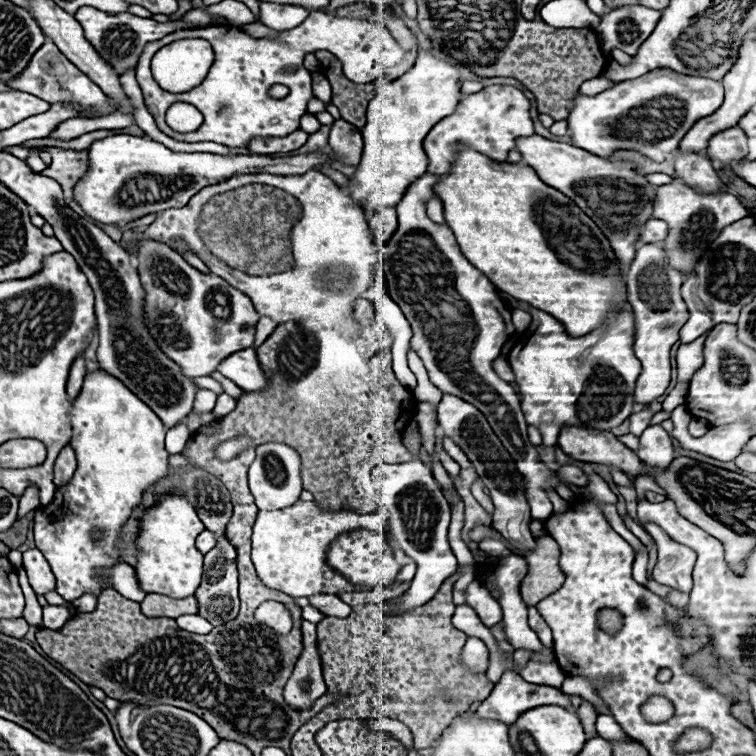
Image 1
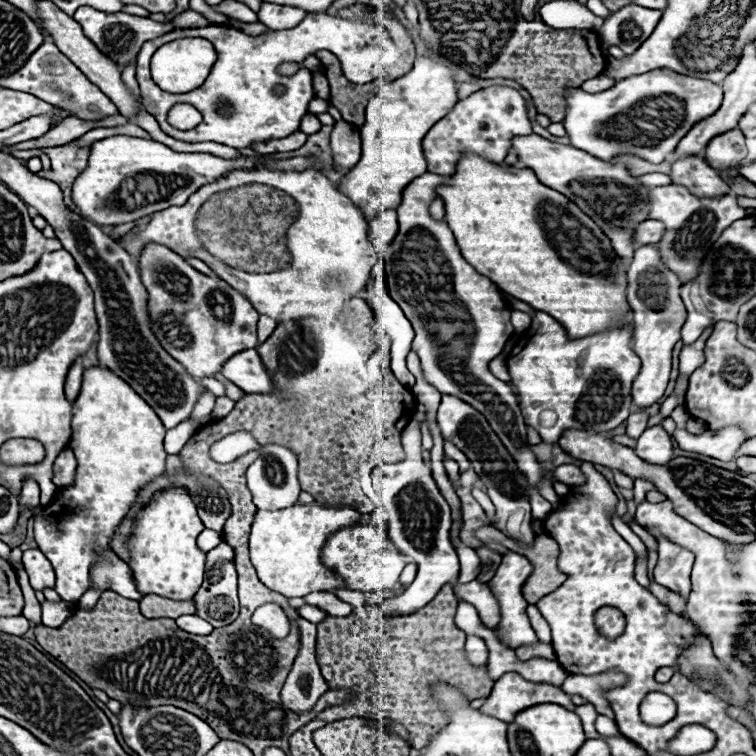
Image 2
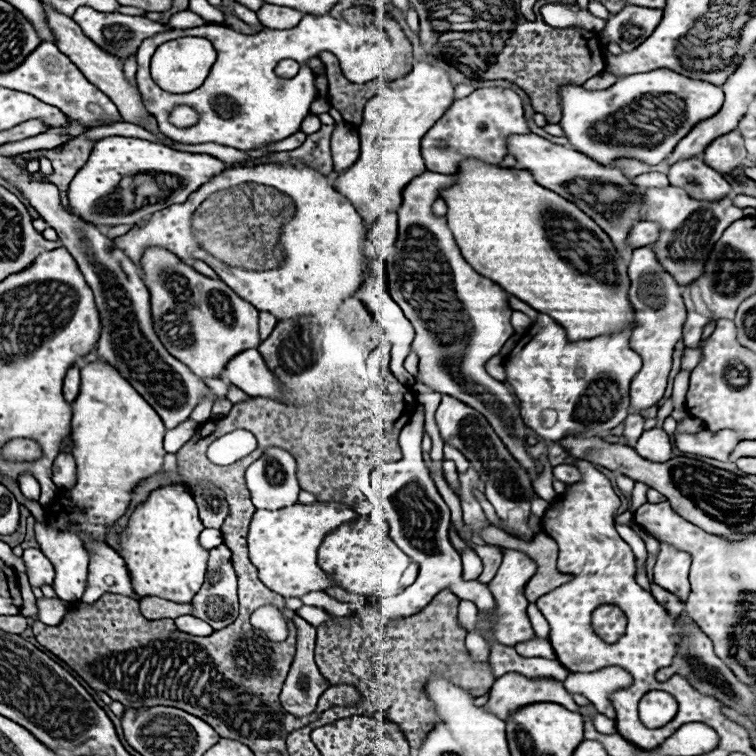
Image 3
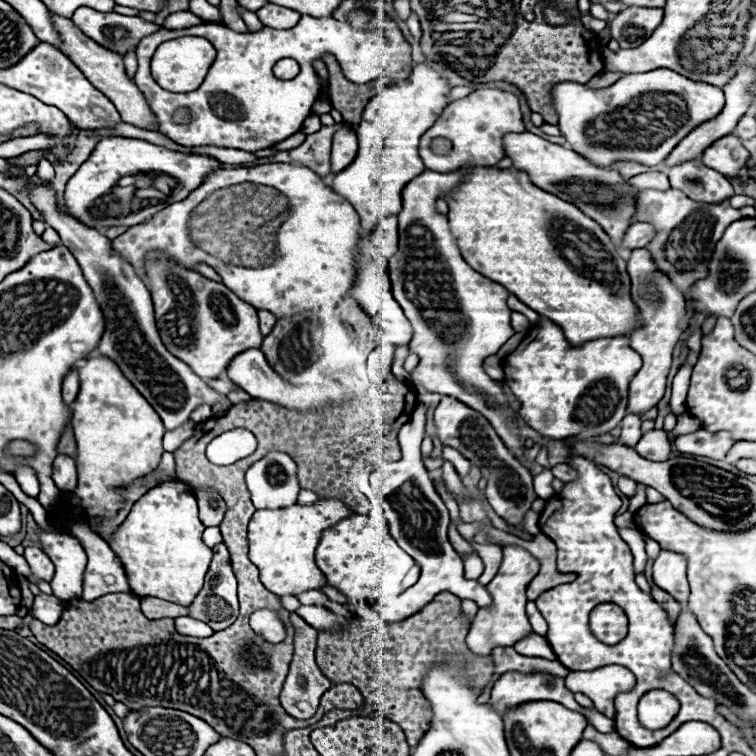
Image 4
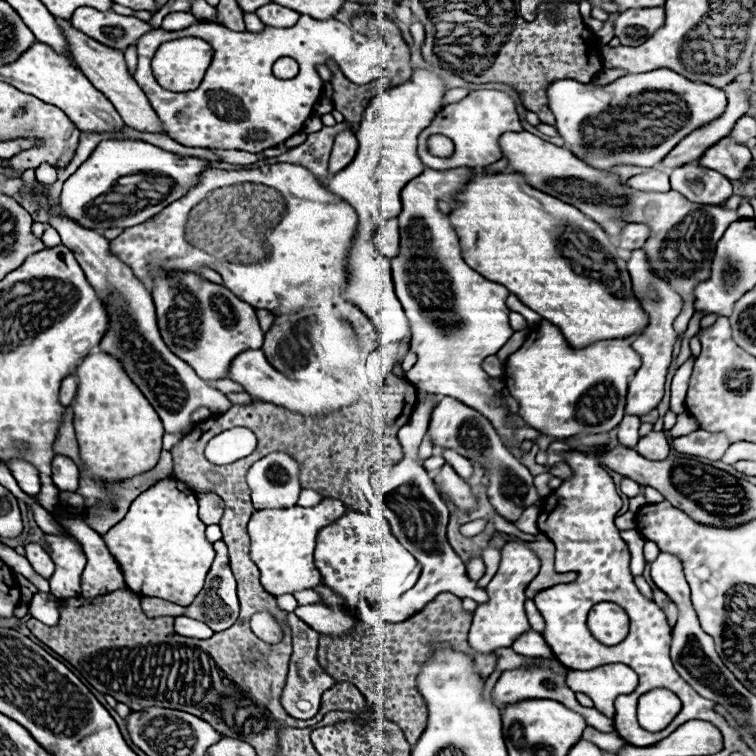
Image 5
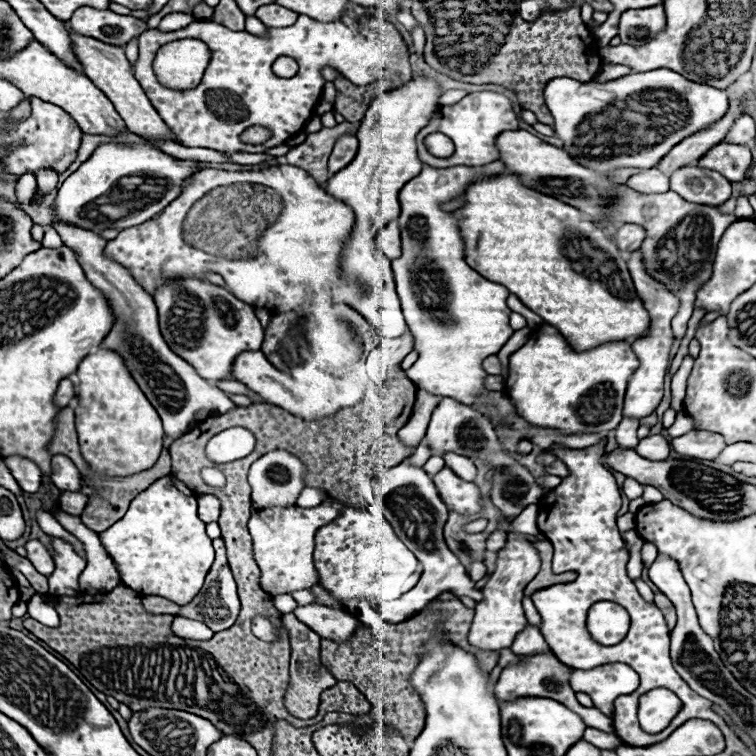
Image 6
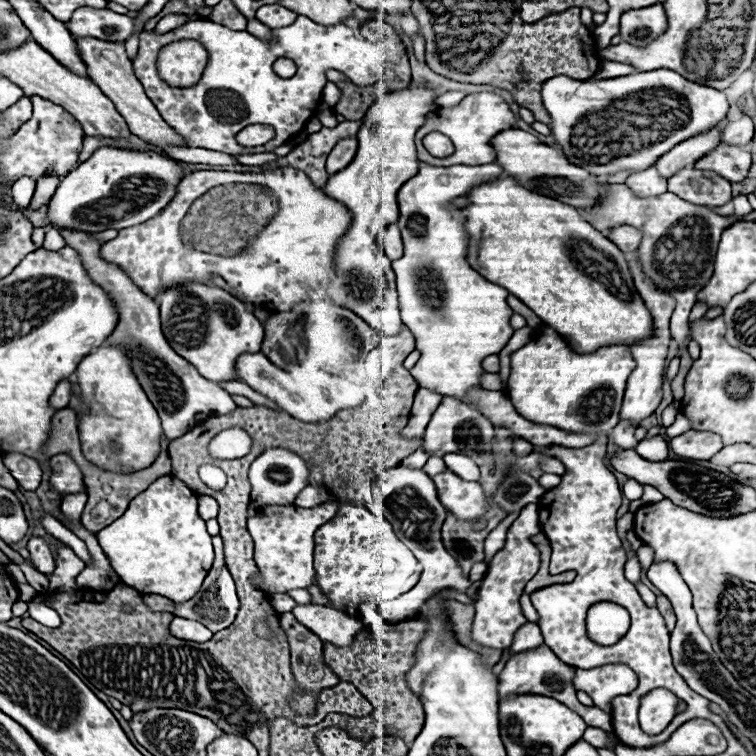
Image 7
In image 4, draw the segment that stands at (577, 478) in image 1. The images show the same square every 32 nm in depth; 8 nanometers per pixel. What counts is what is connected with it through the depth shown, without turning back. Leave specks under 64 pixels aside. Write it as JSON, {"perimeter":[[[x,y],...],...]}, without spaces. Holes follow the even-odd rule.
{"perimeter":[[[556,464],[552,468],[552,474],[554,474],[554,478],[558,478],[562,482],[572,482],[578,478],[578,472],[570,464]]]}

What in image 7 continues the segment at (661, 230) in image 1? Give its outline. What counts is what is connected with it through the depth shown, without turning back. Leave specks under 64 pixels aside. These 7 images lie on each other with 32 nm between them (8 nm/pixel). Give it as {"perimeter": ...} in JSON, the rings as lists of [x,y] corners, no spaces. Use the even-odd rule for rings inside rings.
{"perimeter":[[[618,226],[612,232],[608,232],[608,238],[622,250],[622,252],[634,252],[638,250],[638,244],[642,240],[642,232],[634,226]]]}

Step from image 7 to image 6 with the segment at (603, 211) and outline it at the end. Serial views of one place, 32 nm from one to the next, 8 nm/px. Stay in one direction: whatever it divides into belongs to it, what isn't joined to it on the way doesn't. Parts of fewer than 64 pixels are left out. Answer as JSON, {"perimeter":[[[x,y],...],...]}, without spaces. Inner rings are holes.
{"perimeter":[[[618,186],[618,194],[610,204],[610,222],[614,224],[642,224],[646,228],[646,240],[640,248],[644,256],[646,270],[650,276],[666,284],[680,298],[680,310],[672,320],[672,330],[678,340],[682,340],[686,332],[686,324],[694,310],[694,292],[712,276],[712,260],[716,252],[716,244],[722,232],[736,222],[736,214],[724,214],[716,206],[692,204],[684,200],[676,192],[664,194],[640,194],[630,190],[628,186]],[[660,256],[670,256],[670,260],[662,260]],[[685,357],[682,365],[671,380],[671,408],[677,413],[683,412],[683,401],[686,395],[687,379],[694,364],[692,357]]]}

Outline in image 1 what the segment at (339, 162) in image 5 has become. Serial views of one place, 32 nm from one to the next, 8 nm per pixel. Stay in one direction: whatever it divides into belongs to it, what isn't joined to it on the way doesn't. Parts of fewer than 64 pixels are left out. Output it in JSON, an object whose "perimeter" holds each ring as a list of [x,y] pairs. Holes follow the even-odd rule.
{"perimeter":[[[334,120],[330,130],[330,148],[342,164],[358,164],[362,156],[362,132],[346,120]]]}

